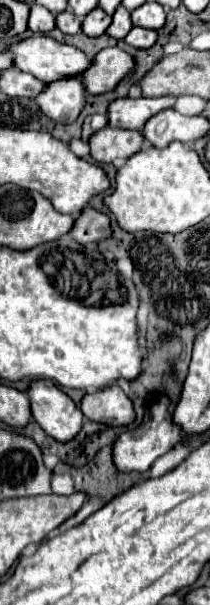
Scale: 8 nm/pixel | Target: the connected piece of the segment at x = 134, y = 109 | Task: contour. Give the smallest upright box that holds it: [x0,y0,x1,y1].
[108,97,174,131]

